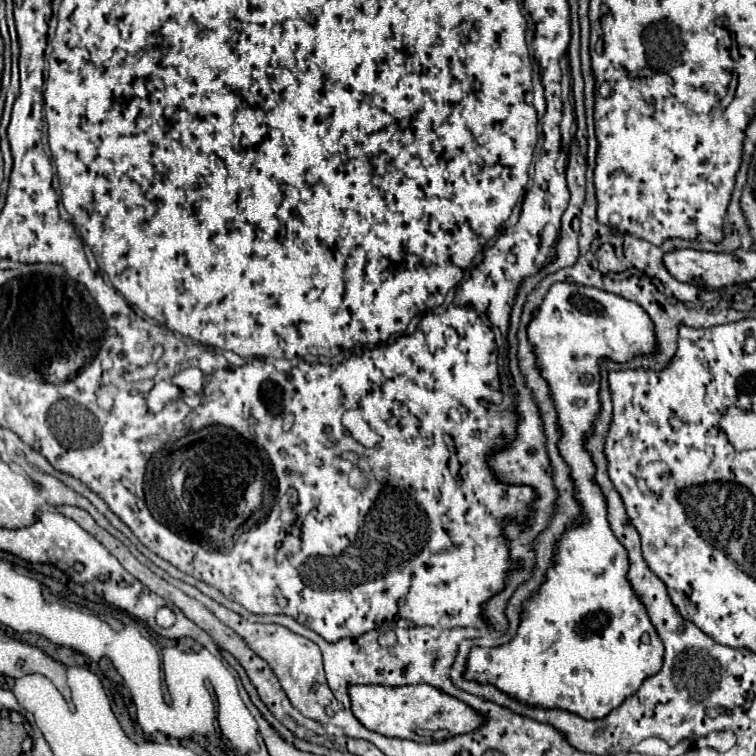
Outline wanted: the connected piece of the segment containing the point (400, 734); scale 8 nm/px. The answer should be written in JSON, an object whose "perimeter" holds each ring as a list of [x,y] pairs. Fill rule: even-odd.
{"perimeter":[[[350,685],[348,697],[352,705],[354,717],[370,731],[386,735],[386,737],[398,737],[398,739],[410,739],[410,741],[430,741],[430,737],[422,737],[422,731],[438,731],[446,729],[448,735],[462,735],[478,729],[478,725],[484,721],[482,715],[478,715],[474,709],[470,709],[466,703],[430,687],[430,685],[408,685],[408,687],[384,687],[384,685]]]}

